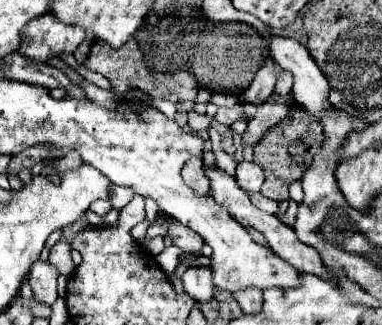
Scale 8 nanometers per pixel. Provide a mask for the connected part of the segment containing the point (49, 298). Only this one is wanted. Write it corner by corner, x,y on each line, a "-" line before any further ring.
38,261
32,265
30,275
28,275
28,283
30,283
30,287
34,291
34,299
38,303
44,303
44,305
56,303
56,299
58,299
56,279
58,279
58,271
48,261
46,263

